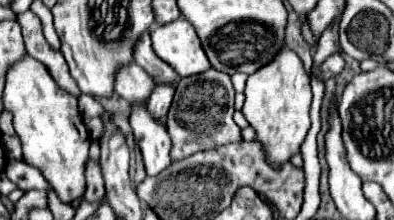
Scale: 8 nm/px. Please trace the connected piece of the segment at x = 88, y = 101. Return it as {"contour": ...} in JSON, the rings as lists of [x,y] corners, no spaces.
{"contour":[[[81,93],[78,97],[78,108],[85,117],[100,117],[104,113],[104,108],[91,95]]]}

